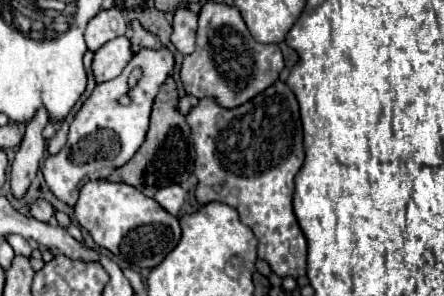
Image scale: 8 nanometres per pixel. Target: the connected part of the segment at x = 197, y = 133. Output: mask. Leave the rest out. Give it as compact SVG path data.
M277 81L271 87L267 87L261 95L253 97L249 103L243 103L241 107L221 107L213 97L199 99L199 103L189 109L185 115L185 121L191 129L193 149L195 149L195 199L199 205L207 205L211 201L227 203L239 213L241 223L251 227L259 241L259 259L265 259L271 269L279 277L303 277L307 273L307 241L303 231L299 229L297 217L293 213L293 177L303 165L305 151L303 151L303 131L301 131L301 119L299 119L299 105L293 95L293 91L283 83Z

